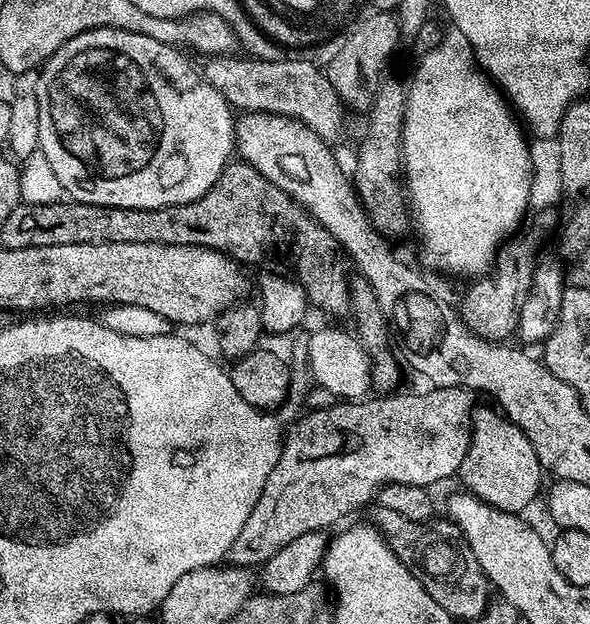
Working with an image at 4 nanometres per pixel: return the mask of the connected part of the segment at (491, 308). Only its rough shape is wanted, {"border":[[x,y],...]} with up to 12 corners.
{"border":[[561,222],[506,239],[457,313],[490,341],[519,325],[537,254]]}

